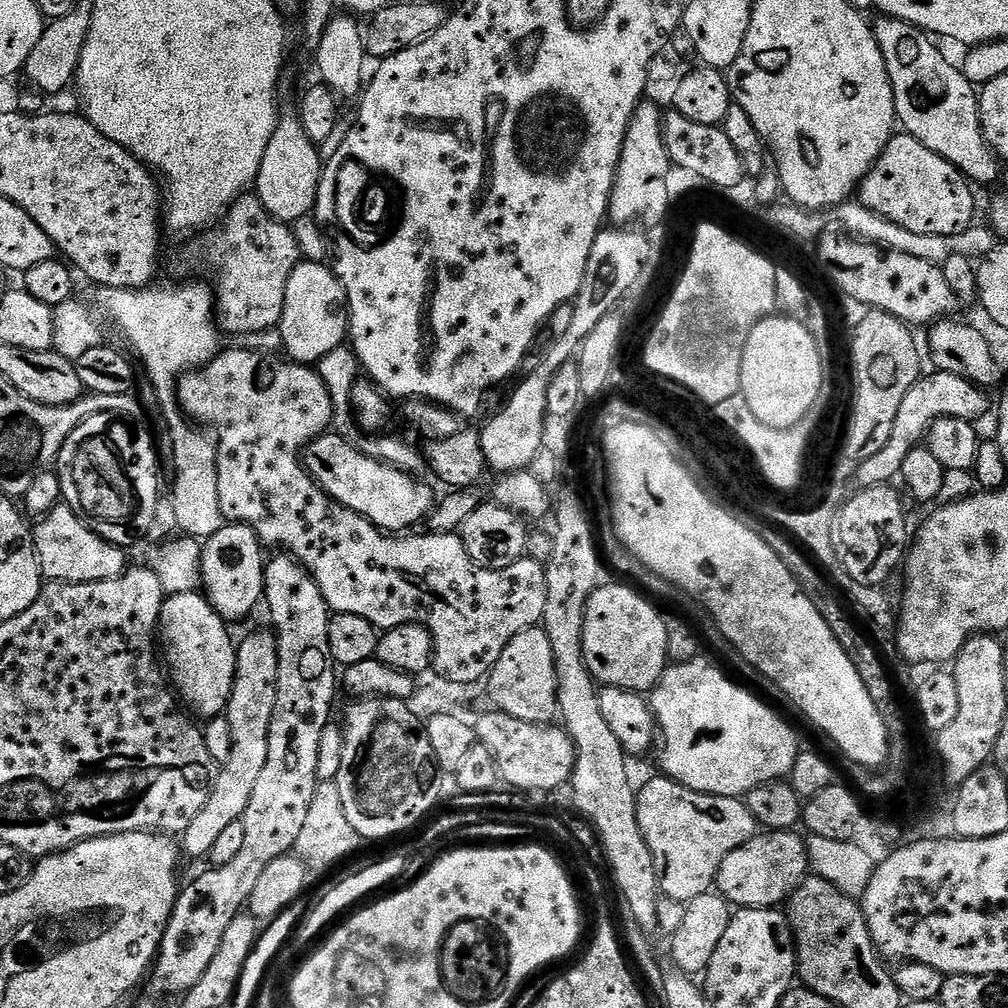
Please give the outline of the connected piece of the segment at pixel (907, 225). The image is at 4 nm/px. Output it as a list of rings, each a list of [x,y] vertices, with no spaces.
[[[893,135],[858,189],[858,202],[875,216],[886,218],[912,234],[957,238],[976,216],[976,196],[968,177],[946,158],[926,150],[918,138]]]

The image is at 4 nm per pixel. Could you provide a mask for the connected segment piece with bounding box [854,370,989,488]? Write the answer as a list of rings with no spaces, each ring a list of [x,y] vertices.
[[[939,370],[921,375],[910,390],[906,390],[906,398],[898,405],[898,414],[894,418],[894,430],[890,430],[890,438],[884,449],[874,457],[866,458],[855,469],[855,483],[860,488],[869,488],[879,484],[892,484],[899,477],[902,462],[906,462],[906,454],[914,450],[927,437],[928,429],[936,420],[949,416],[959,420],[976,422],[979,416],[988,412],[989,393],[979,384],[972,384],[958,374],[950,374]]]

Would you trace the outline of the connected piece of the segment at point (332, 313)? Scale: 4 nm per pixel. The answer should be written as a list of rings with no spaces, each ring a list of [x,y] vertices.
[[[301,262],[297,264],[290,282],[286,282],[286,302],[278,333],[288,348],[339,348],[349,339],[348,295],[335,271],[327,263]]]

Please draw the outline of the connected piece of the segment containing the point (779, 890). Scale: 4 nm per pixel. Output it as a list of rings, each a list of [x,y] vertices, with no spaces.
[[[764,830],[752,836],[750,842],[738,846],[738,850],[726,854],[716,875],[715,891],[725,896],[729,904],[740,908],[774,908],[783,905],[810,872],[808,845],[805,837],[803,835],[800,837],[798,833],[796,830],[790,832]]]

